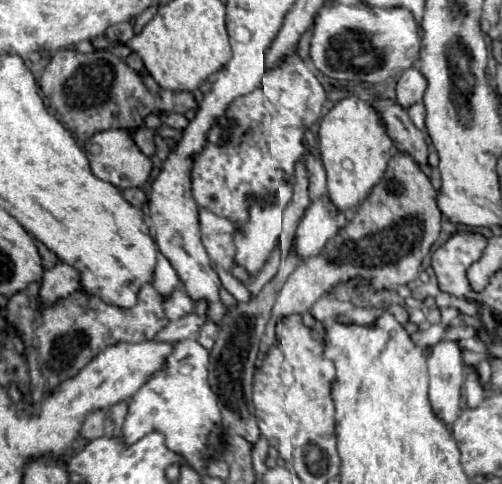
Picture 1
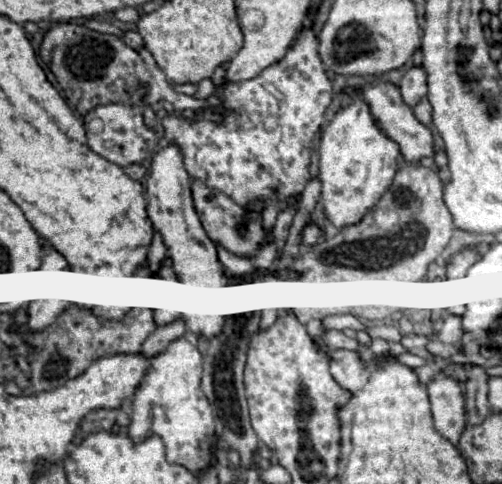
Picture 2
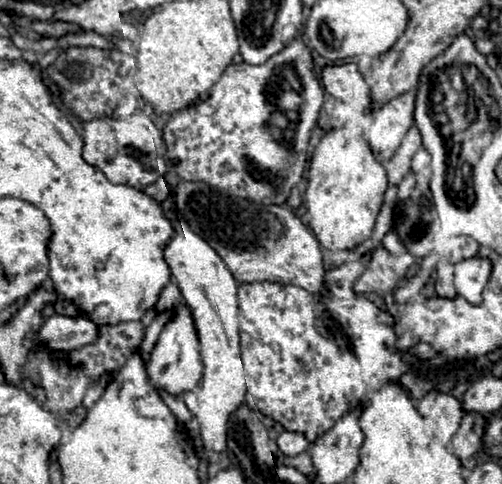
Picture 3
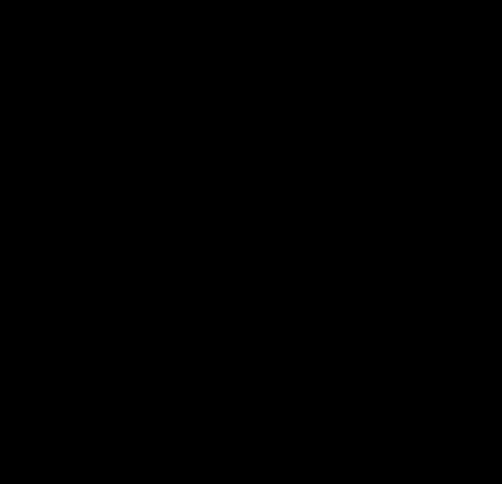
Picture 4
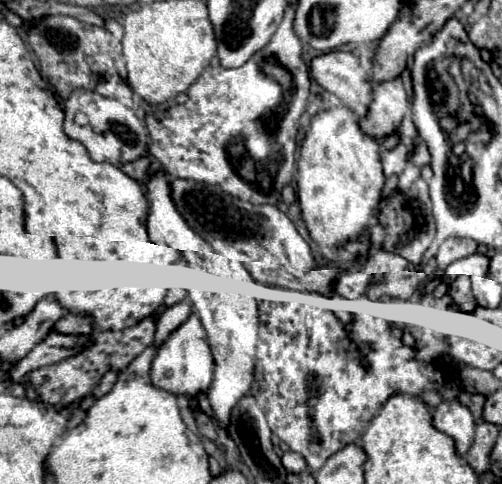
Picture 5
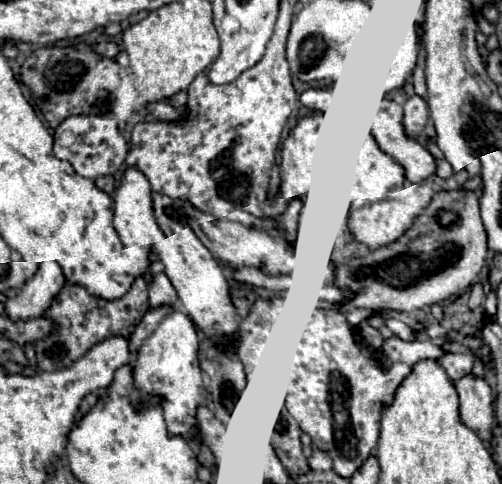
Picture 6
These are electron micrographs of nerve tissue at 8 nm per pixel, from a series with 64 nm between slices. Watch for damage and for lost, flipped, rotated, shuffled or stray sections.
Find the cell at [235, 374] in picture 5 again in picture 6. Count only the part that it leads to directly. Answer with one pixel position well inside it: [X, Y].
[191, 266]

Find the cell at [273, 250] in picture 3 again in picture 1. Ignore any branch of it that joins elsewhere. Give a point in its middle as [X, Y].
[218, 234]

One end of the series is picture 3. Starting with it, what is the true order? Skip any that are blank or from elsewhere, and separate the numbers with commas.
3, 5, 6, 2, 1

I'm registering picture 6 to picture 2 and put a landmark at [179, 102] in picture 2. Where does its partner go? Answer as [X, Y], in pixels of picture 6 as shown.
[153, 113]

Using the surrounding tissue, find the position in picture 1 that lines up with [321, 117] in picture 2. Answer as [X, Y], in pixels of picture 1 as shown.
[317, 112]

